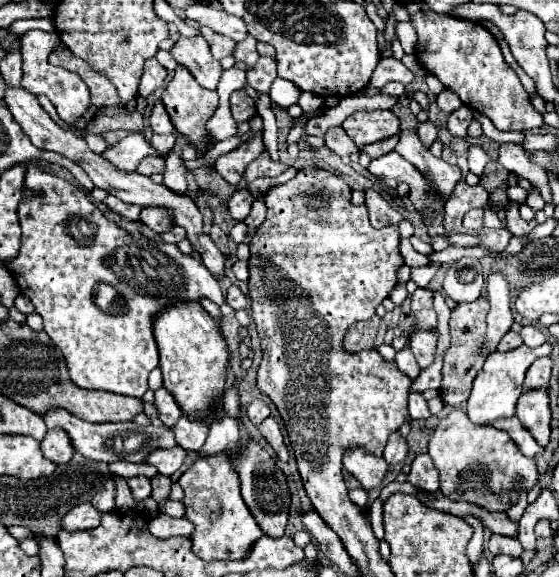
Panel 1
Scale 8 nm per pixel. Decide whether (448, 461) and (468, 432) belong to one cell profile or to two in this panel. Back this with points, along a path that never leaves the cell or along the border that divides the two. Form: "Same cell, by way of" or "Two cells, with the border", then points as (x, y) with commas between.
Same cell, by way of (464, 450)

